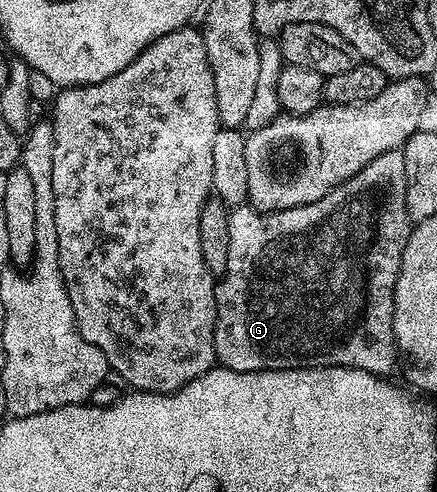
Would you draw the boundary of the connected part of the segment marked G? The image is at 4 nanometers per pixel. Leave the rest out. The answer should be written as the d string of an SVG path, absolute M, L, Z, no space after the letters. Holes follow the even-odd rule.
M401 150L389 151L376 161L372 161L356 177L341 183L332 193L320 197L320 201L312 201L308 205L300 205L283 211L261 212L256 207L243 205L230 211L228 221L228 265L226 274L221 277L216 287L218 316L214 330L214 357L221 366L233 371L279 371L280 369L296 369L297 367L351 367L364 369L373 375L389 376L390 370L400 363L398 342L394 336L394 290L400 273L400 265L404 257L406 242L412 230L412 220L406 208L406 174L404 173L404 157ZM366 235L370 235L370 251L366 251ZM302 287L322 287L322 291L314 291L314 295L322 295L314 307L306 307L302 311ZM286 315L294 319L302 319L302 315L314 315L314 319L322 319L318 323L318 331L286 331Z

